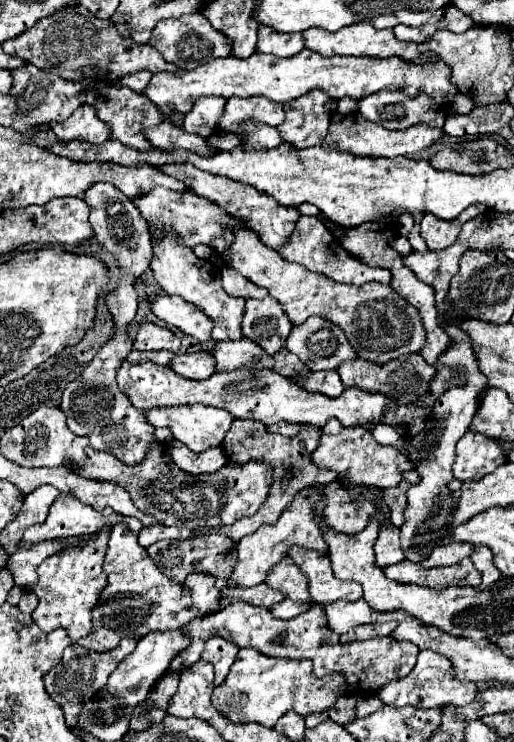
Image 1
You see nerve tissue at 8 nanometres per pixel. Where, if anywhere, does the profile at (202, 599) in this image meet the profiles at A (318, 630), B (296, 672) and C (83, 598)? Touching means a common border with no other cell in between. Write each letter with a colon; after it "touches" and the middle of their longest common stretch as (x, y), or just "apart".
A: touches (213, 612)
B: apart
C: apart

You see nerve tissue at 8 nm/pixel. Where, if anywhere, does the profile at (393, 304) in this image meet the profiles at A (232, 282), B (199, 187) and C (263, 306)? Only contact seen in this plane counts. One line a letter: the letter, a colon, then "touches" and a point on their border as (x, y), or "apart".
A: touches (247, 278)
B: touches (260, 239)
C: touches (282, 308)

